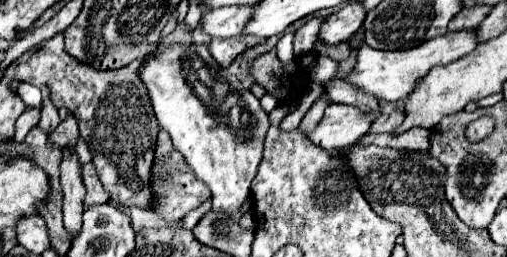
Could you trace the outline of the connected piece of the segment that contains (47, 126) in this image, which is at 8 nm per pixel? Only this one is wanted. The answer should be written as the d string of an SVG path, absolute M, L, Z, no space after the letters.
M47 87L41 88L43 107L41 111L41 117L38 123L38 127L43 131L52 132L61 122L57 107L53 105L49 95L49 89Z

